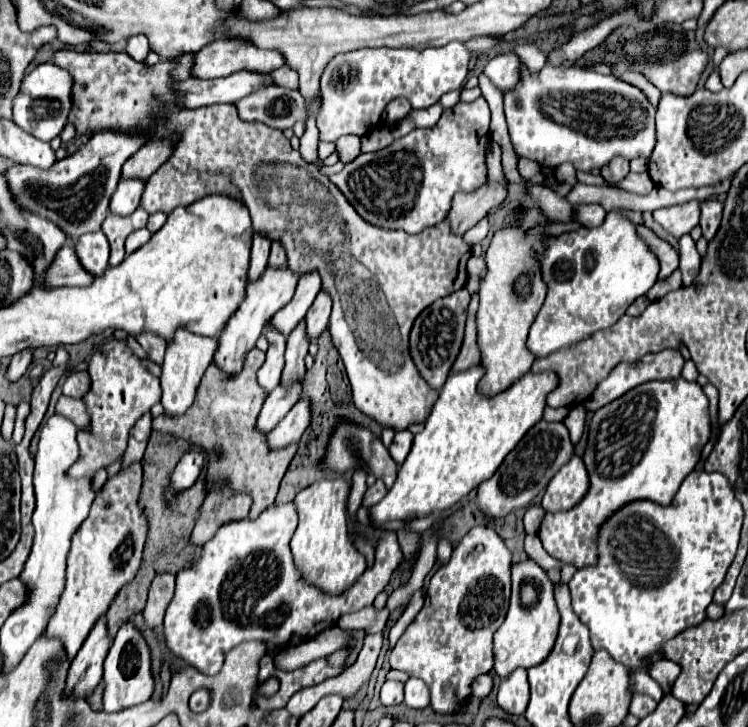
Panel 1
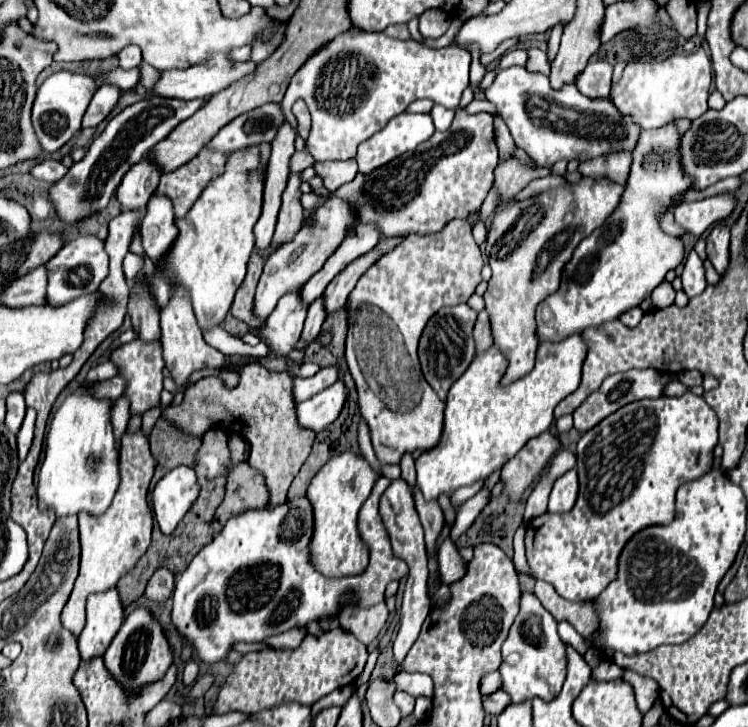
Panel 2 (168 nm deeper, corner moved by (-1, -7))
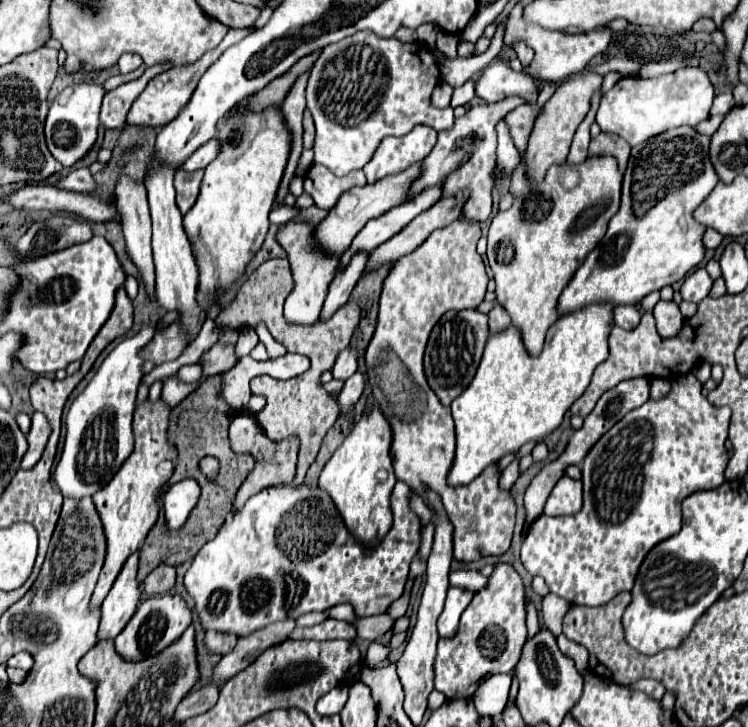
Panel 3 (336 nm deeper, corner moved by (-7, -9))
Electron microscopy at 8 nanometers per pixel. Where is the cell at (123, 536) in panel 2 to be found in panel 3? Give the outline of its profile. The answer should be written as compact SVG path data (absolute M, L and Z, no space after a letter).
M145 399L135 409L135 419L133 419L135 449L131 457L121 465L119 473L99 493L93 495L95 507L101 515L105 535L107 535L107 561L101 569L101 575L99 575L99 581L91 599L93 607L99 607L103 603L123 563L127 561L131 553L135 553L143 545L149 529L157 521L159 493L163 491L163 485L171 479L173 461L177 459L177 449L169 443L169 437L167 437L169 415L171 415L171 407L165 405L163 399L157 399L155 403Z

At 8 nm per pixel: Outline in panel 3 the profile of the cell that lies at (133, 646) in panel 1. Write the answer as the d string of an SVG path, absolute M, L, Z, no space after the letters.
M179 593L147 597L139 603L135 615L125 625L125 629L115 637L115 649L127 661L141 661L145 657L153 657L167 645L177 641L189 625L191 625L191 609L187 607L185 599Z

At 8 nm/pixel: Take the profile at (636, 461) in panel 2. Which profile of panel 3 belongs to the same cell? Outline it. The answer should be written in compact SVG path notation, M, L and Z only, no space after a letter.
M687 373L685 377L677 377L671 381L671 391L661 397L661 399L649 399L647 403L643 403L639 409L633 409L631 413L627 413L619 423L615 423L595 445L593 449L587 453L587 457L583 459L581 465L581 483L583 483L583 507L579 513L575 515L567 515L567 517L537 517L531 527L529 533L523 541L521 547L521 563L523 567L531 573L531 575L539 575L545 579L545 583L549 585L551 593L563 597L565 601L569 601L571 605L587 605L587 607L599 607L605 605L605 601L611 601L617 593L623 591L631 591L631 585L635 583L635 573L639 571L639 565L643 563L643 557L647 557L649 549L653 549L659 541L665 541L669 535L673 537L675 533L679 533L679 529L683 525L683 516L681 514L681 503L685 497L689 497L691 493L697 491L707 491L707 489L717 489L723 481L725 481L725 467L729 463L729 453L725 449L725 441L727 441L727 429L729 429L729 419L731 419L731 409L727 407L715 407L709 405L709 401L701 395L701 383Z

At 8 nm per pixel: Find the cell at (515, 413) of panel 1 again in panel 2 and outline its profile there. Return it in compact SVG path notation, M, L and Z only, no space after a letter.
M571 335L569 339L561 343L541 343L537 351L537 363L527 377L521 377L513 381L507 387L499 385L501 375L505 373L505 357L499 353L497 347L487 349L485 353L479 353L469 369L451 385L447 395L447 407L445 407L445 421L443 421L443 433L439 443L423 451L415 459L417 467L417 483L411 491L421 491L425 501L437 501L439 495L451 495L459 487L473 485L481 479L487 479L491 473L499 471L531 437L541 435L547 431L553 423L553 409L561 399L565 399L569 393L573 393L581 379L581 363L585 359L585 343L581 335Z

